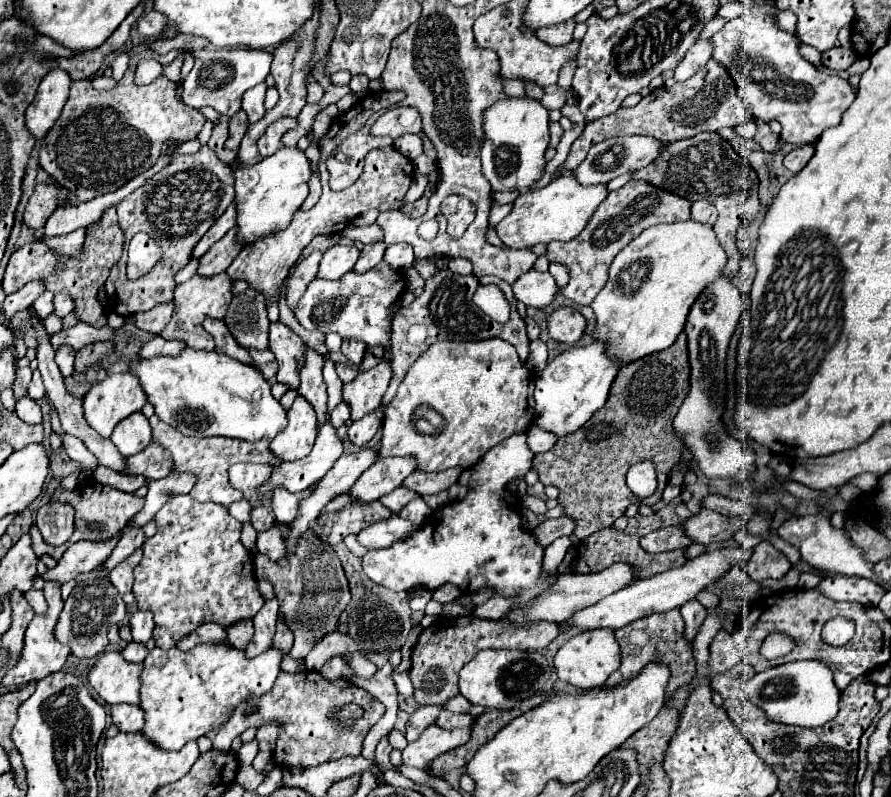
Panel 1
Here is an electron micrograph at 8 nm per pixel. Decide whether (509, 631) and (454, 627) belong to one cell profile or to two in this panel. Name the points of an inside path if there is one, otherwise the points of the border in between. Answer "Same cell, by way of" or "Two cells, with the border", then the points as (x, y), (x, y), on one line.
Same cell, by way of (480, 628)

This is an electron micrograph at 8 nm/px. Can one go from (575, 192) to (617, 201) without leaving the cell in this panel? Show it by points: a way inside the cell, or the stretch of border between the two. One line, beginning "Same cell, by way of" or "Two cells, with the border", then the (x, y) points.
Two cells, with the border (547, 245), (551, 242), (567, 242), (579, 236), (590, 223), (598, 206), (601, 206), (604, 200), (606, 200), (609, 191)

